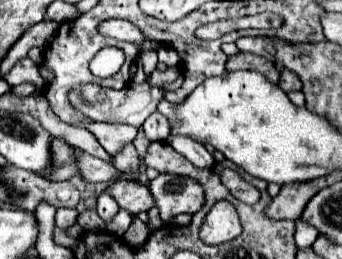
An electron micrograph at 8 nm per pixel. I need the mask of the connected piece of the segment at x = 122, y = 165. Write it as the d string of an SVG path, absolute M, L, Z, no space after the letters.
M132 144L124 146L124 150L114 156L114 166L118 172L122 172L126 176L134 176L140 170L140 158Z

